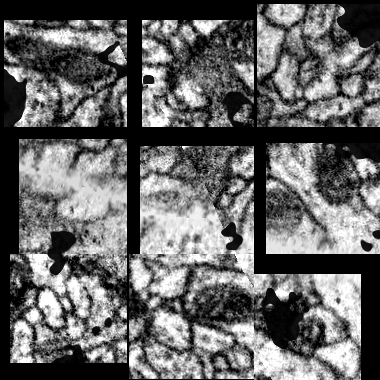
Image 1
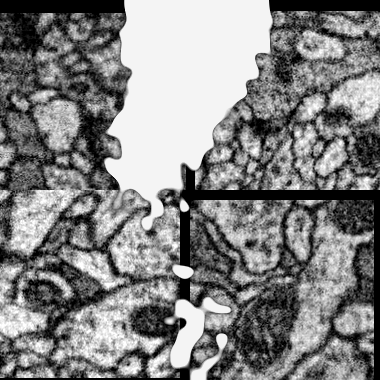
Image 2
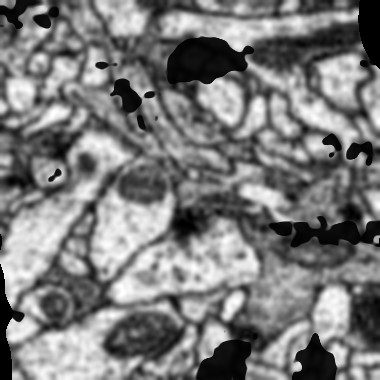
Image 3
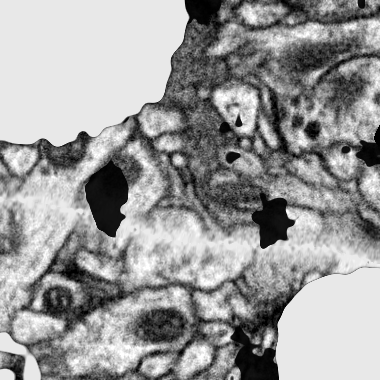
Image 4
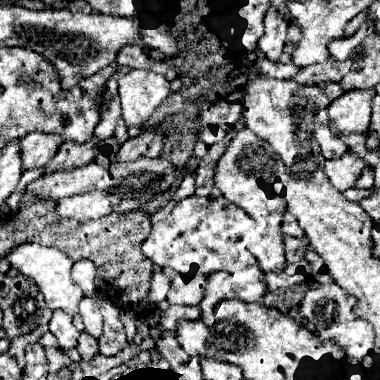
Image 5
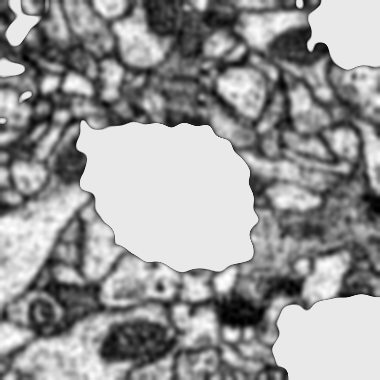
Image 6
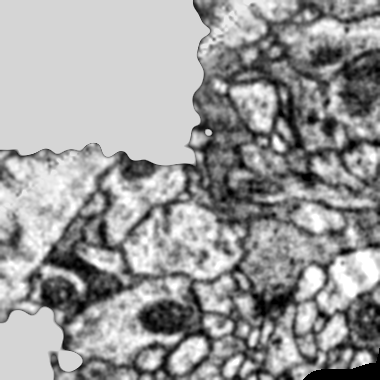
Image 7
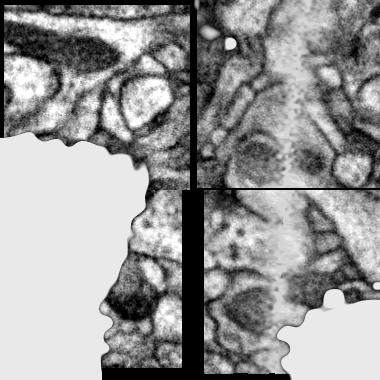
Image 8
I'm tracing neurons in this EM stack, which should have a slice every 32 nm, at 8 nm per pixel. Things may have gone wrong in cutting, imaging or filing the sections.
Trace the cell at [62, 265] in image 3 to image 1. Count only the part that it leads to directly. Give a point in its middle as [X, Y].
[283, 293]

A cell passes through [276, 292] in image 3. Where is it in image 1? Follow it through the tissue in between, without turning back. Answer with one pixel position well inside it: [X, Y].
[107, 249]

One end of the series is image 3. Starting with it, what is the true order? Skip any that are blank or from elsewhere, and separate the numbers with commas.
3, 8, 6, 1, 5, 4, 7, 2

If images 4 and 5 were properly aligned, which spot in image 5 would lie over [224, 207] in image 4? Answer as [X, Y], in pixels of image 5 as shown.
[153, 196]

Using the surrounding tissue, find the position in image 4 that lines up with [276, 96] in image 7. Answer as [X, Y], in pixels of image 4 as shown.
[260, 100]

